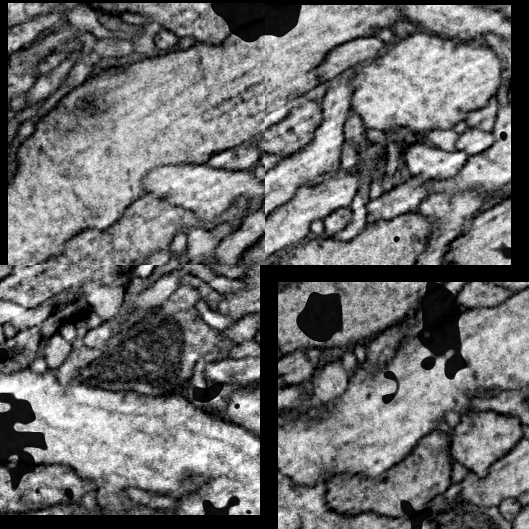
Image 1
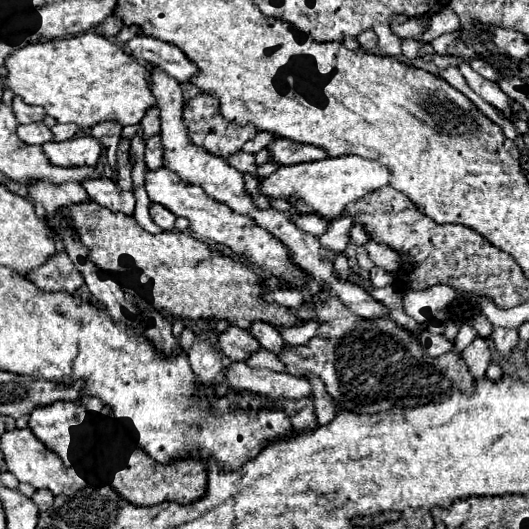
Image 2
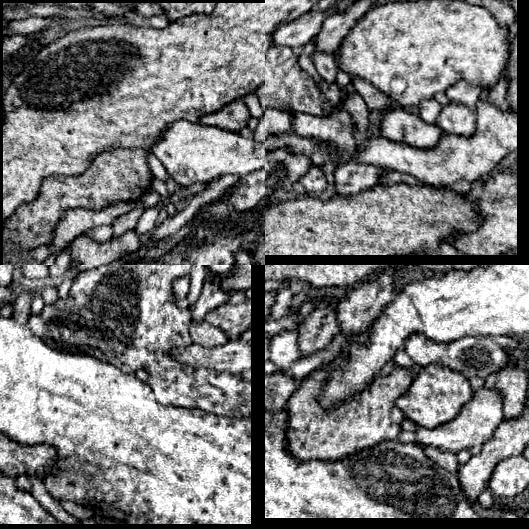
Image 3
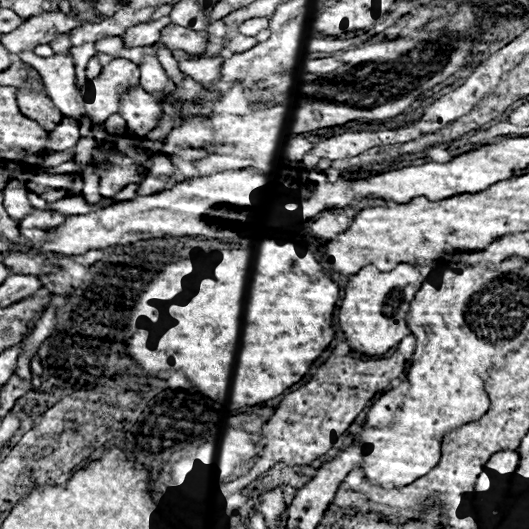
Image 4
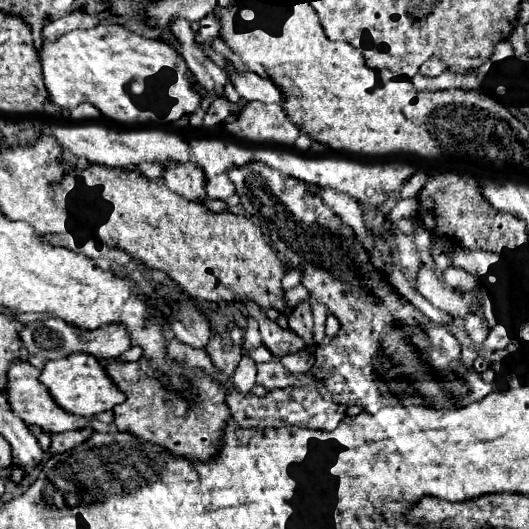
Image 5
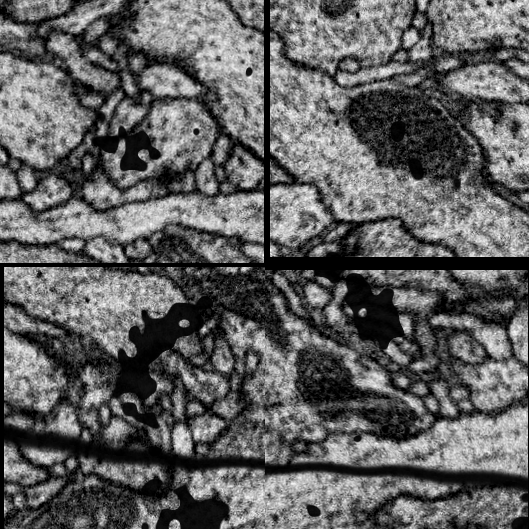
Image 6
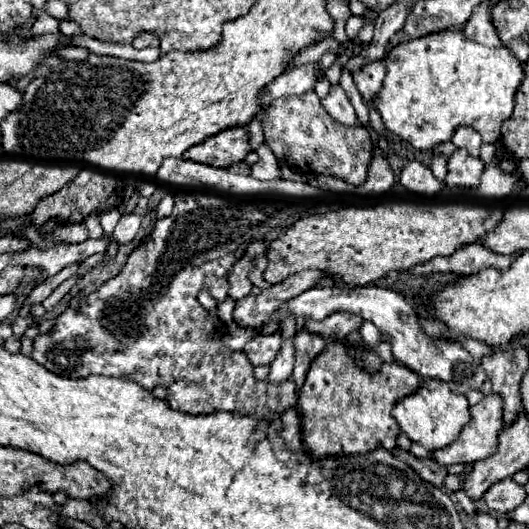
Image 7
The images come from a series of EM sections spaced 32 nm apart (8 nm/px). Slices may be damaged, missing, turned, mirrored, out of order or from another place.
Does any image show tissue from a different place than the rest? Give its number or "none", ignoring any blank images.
4

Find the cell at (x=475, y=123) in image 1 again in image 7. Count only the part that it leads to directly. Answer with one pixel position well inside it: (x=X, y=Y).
(x=464, y=138)

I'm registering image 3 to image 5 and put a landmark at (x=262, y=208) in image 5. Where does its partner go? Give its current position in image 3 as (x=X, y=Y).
(x=271, y=189)

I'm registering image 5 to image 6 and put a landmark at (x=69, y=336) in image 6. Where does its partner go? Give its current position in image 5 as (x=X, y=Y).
(x=135, y=265)

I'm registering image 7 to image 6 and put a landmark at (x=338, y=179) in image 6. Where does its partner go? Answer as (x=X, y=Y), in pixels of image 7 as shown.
(x=143, y=153)

